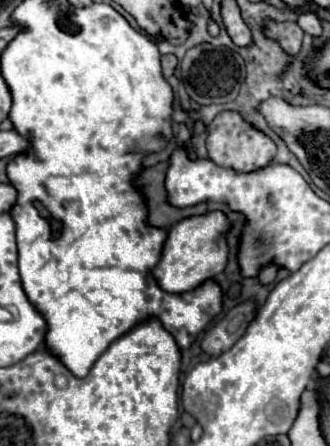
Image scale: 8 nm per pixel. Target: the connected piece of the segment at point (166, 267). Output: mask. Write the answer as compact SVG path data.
M209 211L205 215L195 215L181 219L169 229L169 237L163 245L163 255L153 275L159 281L161 289L169 293L185 293L195 289L207 279L219 275L229 259L227 233L231 229L229 217L223 211Z

